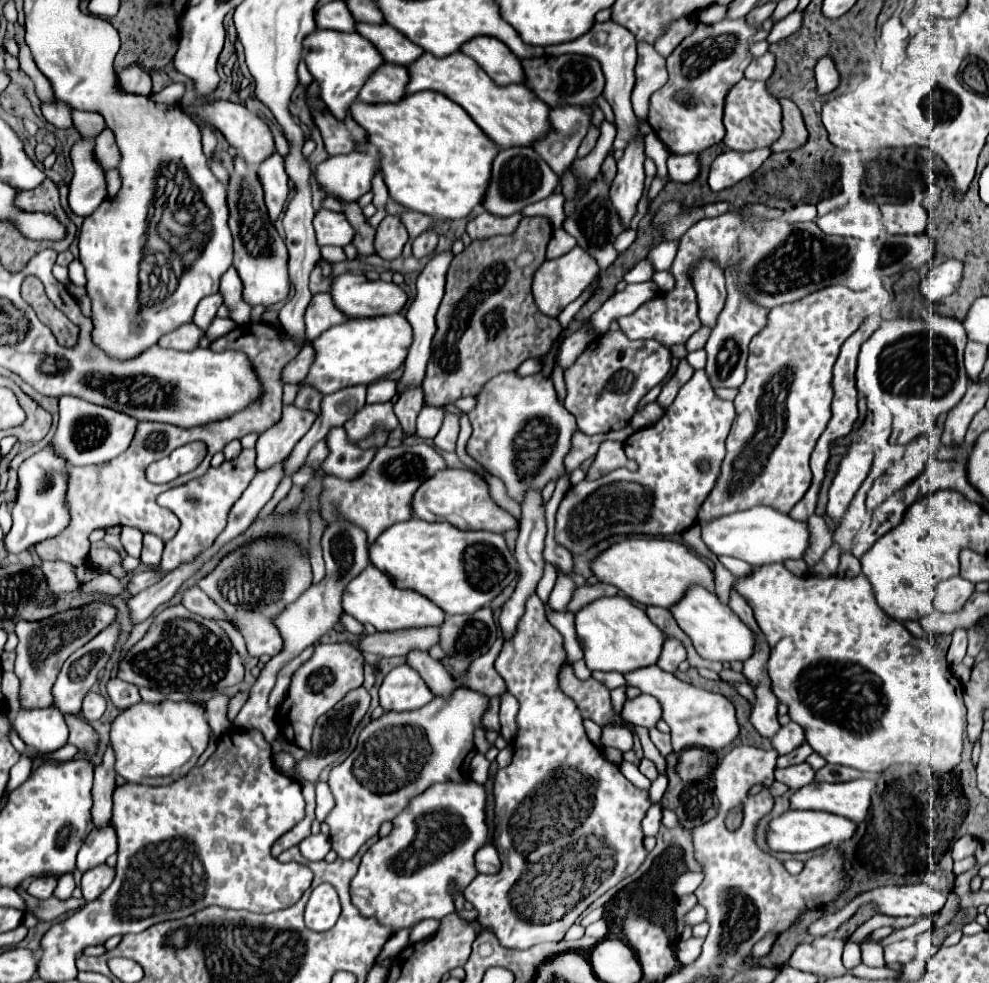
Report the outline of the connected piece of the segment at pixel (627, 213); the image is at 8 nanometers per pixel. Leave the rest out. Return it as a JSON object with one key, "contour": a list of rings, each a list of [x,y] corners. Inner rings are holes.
{"contour":[[[632,141],[626,147],[624,157],[618,161],[618,173],[610,187],[610,203],[618,211],[618,217],[622,217],[624,229],[630,229],[630,221],[636,215],[636,205],[644,193],[644,159],[644,141]]]}

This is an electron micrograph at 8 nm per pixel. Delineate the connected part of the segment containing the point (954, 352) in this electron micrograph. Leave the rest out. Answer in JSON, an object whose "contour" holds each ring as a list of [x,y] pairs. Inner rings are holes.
{"contour":[[[926,313],[914,319],[882,321],[878,331],[862,345],[856,369],[856,387],[864,395],[882,395],[884,405],[892,411],[892,445],[908,445],[914,437],[932,431],[940,413],[948,413],[960,403],[968,385],[968,375],[964,369],[966,341],[968,339],[964,327],[958,319],[938,313]]]}

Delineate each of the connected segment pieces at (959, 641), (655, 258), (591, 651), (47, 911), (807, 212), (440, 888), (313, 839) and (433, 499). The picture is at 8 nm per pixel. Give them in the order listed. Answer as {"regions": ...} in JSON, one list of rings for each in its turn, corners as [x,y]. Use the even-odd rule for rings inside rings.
{"regions":[[[[956,629],[952,633],[952,645],[948,649],[948,663],[950,665],[958,665],[962,661],[962,657],[966,655],[966,629]]],[[[678,239],[676,241],[664,241],[658,247],[654,247],[648,255],[648,259],[654,263],[656,271],[668,271],[674,263],[674,255],[678,251]]],[[[622,595],[602,597],[588,603],[576,613],[576,633],[584,649],[584,661],[592,671],[620,671],[630,673],[642,667],[656,665],[662,653],[662,643],[666,635],[650,623],[644,609],[634,605]]],[[[19,885],[16,888],[16,891],[18,891],[26,901],[26,905],[32,909],[32,913],[42,921],[54,921],[54,919],[58,919],[58,917],[64,915],[64,913],[82,909],[84,903],[86,903],[84,899],[74,899],[74,897],[70,897],[70,899],[66,899],[66,901],[56,899],[56,897],[50,897],[45,901],[40,901],[39,899],[28,895],[26,889],[24,889],[22,885]]],[[[798,205],[786,213],[788,223],[802,223],[802,221],[814,221],[814,219],[816,219],[816,207],[814,205]]],[[[474,781],[436,783],[412,799],[410,807],[392,821],[392,833],[364,853],[360,869],[350,883],[352,903],[364,917],[376,917],[394,931],[428,917],[442,919],[454,913],[448,885],[456,881],[464,889],[478,875],[474,869],[474,853],[488,843],[484,805],[486,791]]],[[[322,833],[306,837],[298,847],[300,847],[300,853],[304,855],[304,859],[308,859],[308,861],[320,861],[332,849],[330,839],[326,835],[322,835]]],[[[446,469],[430,477],[414,495],[412,513],[424,521],[448,521],[462,531],[492,531],[506,533],[520,527],[520,521],[502,509],[490,497],[490,485],[478,473],[470,469]]]]}

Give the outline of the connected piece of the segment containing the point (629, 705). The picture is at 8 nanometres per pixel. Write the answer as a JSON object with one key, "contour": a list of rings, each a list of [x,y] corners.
{"contour":[[[640,695],[640,697],[624,703],[620,717],[624,721],[650,729],[650,727],[656,727],[656,723],[662,719],[662,705],[650,695]]]}

